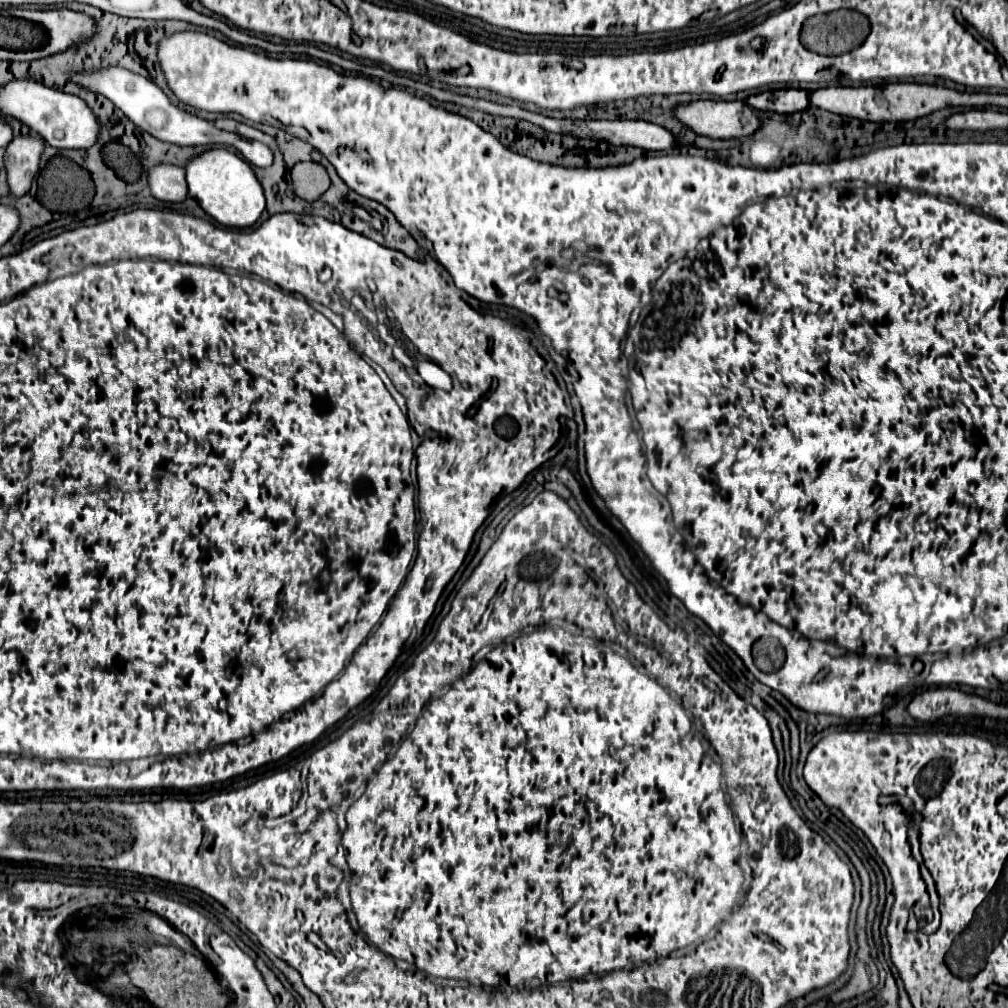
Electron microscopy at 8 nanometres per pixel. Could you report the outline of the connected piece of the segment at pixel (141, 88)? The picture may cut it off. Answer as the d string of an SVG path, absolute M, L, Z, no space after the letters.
M108 66L108 68L100 68L100 70L82 70L82 72L76 72L70 76L72 82L76 82L78 86L90 90L90 92L96 92L96 94L102 94L106 96L116 108L120 108L138 128L150 132L154 138L162 140L162 142L170 142L170 144L178 144L178 146L212 146L212 144L218 144L218 146L232 146L236 148L238 152L242 152L244 160L248 160L248 164L252 166L260 166L260 168L266 168L272 164L272 150L268 144L262 144L262 142L256 142L256 140L248 140L248 138L242 138L234 132L224 132L224 130L218 130L212 122L208 120L202 120L186 110L180 110L178 106L174 106L168 96L146 76L140 76L136 72L130 72L122 66Z

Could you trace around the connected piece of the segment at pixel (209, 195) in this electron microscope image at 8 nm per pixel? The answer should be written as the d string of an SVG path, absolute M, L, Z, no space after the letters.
M212 148L190 160L186 164L186 182L190 196L196 198L200 208L222 226L248 228L256 224L266 206L262 186L256 180L252 168L226 148Z

